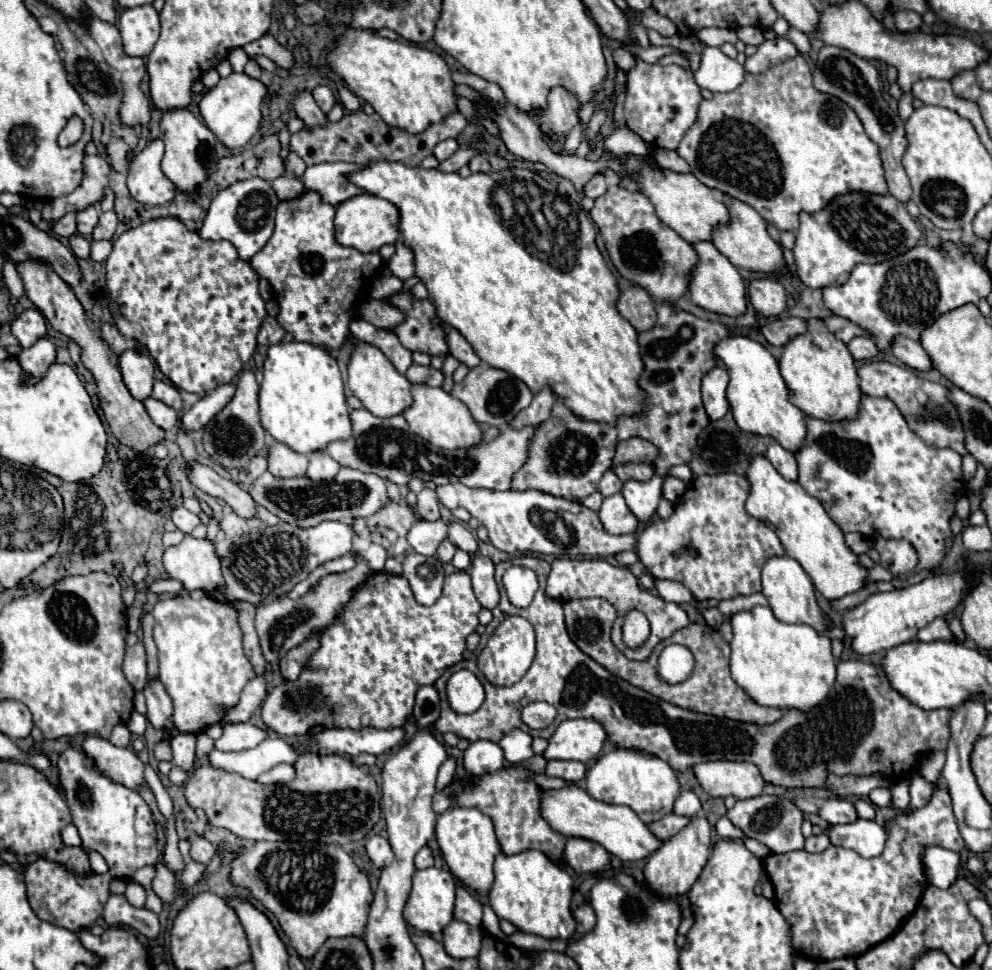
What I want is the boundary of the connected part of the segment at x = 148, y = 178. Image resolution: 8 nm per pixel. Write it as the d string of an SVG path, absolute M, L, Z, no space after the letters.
M153 140L131 162L127 188L131 196L141 204L149 204L149 206L167 204L177 194L175 184L171 184L171 180L163 176L161 158L163 158L163 142Z

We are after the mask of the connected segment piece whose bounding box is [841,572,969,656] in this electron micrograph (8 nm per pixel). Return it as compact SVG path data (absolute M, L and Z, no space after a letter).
M951 572L943 576L929 576L919 584L893 590L893 592L879 592L867 596L859 606L847 610L843 614L843 632L851 640L851 648L857 654L875 654L889 650L897 644L909 642L917 638L917 632L927 626L937 616L951 614L957 604L963 602L967 594L967 580L963 578L963 572Z

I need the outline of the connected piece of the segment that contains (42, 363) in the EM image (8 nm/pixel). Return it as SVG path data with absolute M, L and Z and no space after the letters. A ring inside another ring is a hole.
M49 338L37 340L31 348L21 352L19 362L21 362L23 372L29 378L33 378L29 382L39 380L47 372L47 368L55 362L55 344L53 344L53 340L49 340Z

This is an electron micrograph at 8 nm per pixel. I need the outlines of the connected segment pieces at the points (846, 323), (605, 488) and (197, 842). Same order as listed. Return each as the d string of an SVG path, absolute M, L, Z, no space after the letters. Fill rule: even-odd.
M829 316L829 318L825 318L825 324L829 326L829 330L839 338L839 340L843 340L845 344L851 340L851 338L855 338L855 336L871 336L871 332L867 332L867 330L863 330L861 326L857 326L857 324L853 324L851 320L847 320L847 318L843 318L843 316Z
M607 470L607 472L603 474L601 482L599 482L599 492L601 492L603 496L611 496L611 494L621 492L621 488L623 488L623 482L613 474L613 470Z
M191 836L191 838L187 838L187 840L189 840L189 844L191 844L191 858L193 858L195 862L207 864L207 862L213 858L215 848L213 848L213 844L211 844L207 838L203 838L203 836Z

